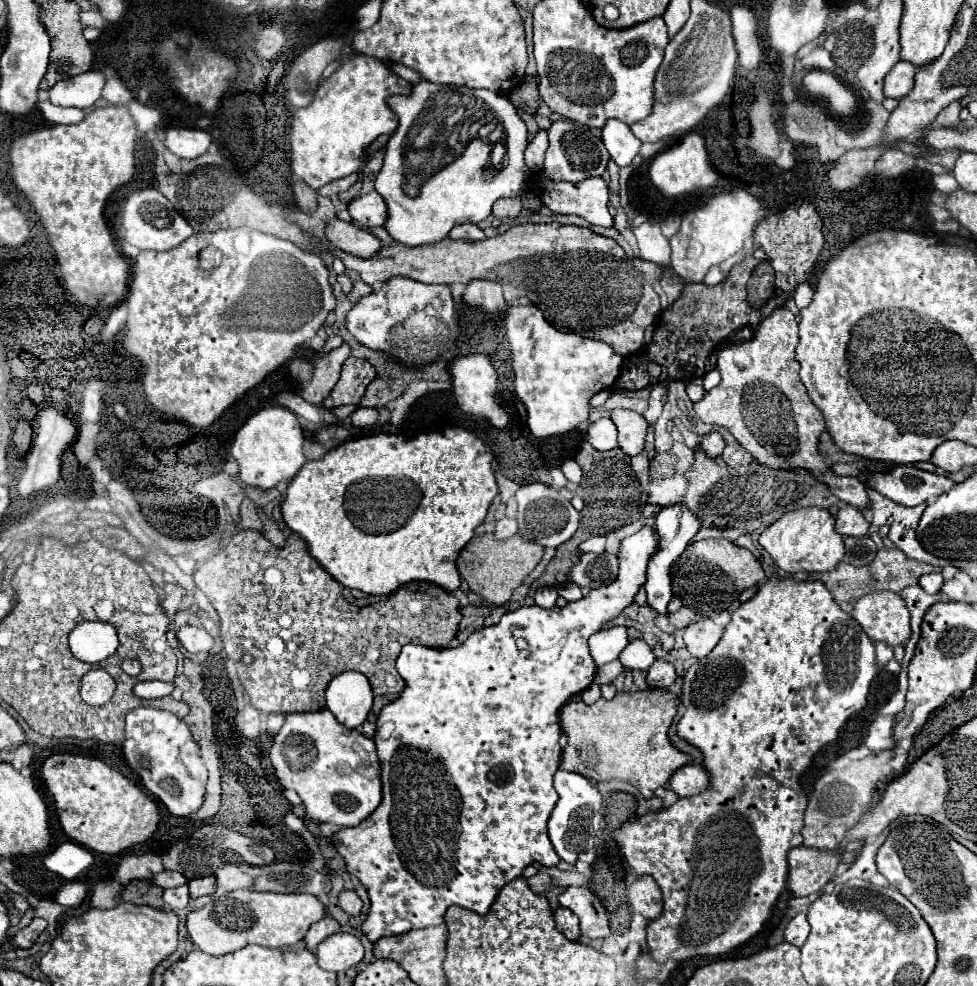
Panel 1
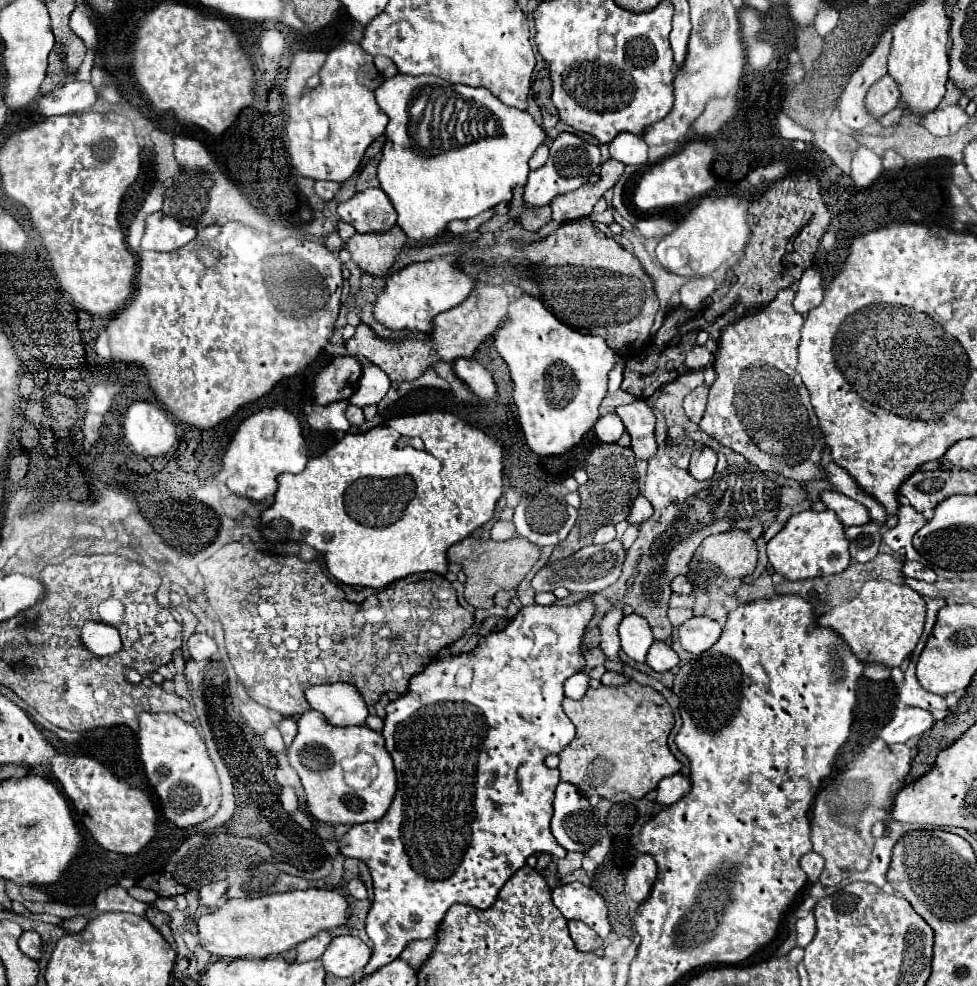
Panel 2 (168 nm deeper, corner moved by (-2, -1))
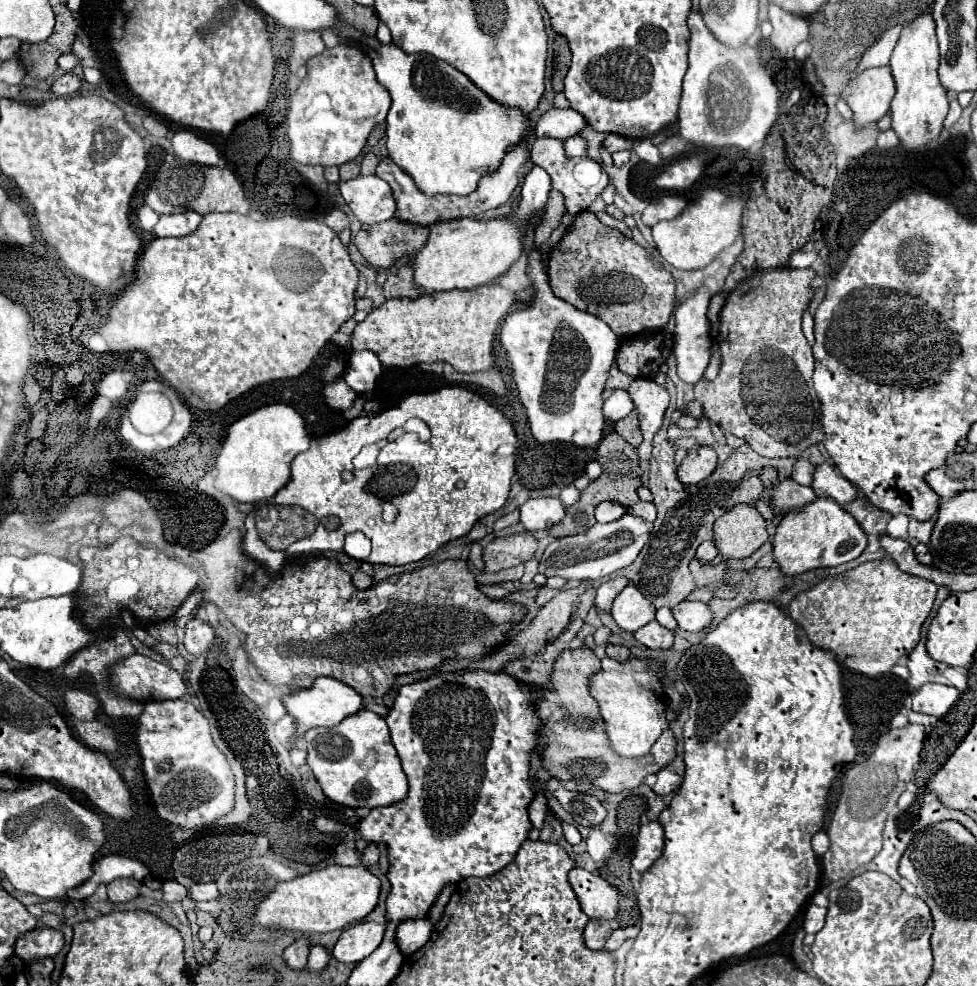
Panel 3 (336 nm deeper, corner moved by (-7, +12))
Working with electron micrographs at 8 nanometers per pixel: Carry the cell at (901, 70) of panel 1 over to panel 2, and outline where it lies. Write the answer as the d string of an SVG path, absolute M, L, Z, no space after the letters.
M886 75L886 77L878 79L874 85L870 85L864 105L874 119L880 119L888 111L900 107L898 105L898 87L894 85L894 79Z

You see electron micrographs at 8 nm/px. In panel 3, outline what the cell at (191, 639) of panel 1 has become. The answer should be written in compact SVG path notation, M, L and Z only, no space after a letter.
M193 618L191 622L187 622L185 640L183 640L187 652L201 654L203 650L207 650L211 646L213 640L215 640L215 632L207 622L203 622L201 618Z

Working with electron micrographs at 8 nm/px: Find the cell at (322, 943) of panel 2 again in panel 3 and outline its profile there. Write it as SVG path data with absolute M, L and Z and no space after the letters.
M297 938L285 952L283 958L287 960L287 964L291 968L303 968L307 964L307 956L309 956L309 940L307 938Z

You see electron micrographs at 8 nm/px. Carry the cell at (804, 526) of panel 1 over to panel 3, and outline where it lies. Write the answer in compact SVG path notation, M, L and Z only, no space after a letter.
M817 498L811 504L783 516L775 530L773 544L775 562L787 576L793 576L815 568L839 566L857 558L867 546L867 536L859 524L855 524L855 518L849 516L849 512L845 512L835 500Z

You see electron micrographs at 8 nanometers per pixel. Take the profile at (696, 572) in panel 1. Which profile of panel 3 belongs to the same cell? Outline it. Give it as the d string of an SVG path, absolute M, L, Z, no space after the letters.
M735 506L713 526L715 548L725 560L751 556L767 538L767 524L755 506Z

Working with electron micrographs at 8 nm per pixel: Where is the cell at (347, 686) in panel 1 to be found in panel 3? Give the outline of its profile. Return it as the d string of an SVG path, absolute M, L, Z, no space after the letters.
M321 676L309 688L299 690L295 694L287 694L283 698L283 704L285 704L287 712L291 716L295 716L295 720L297 720L297 740L301 740L305 730L311 728L311 726L335 726L343 718L359 712L363 708L363 698L361 698L359 692L351 690L351 686L347 686L347 684L343 684L335 678L329 678L329 676Z

